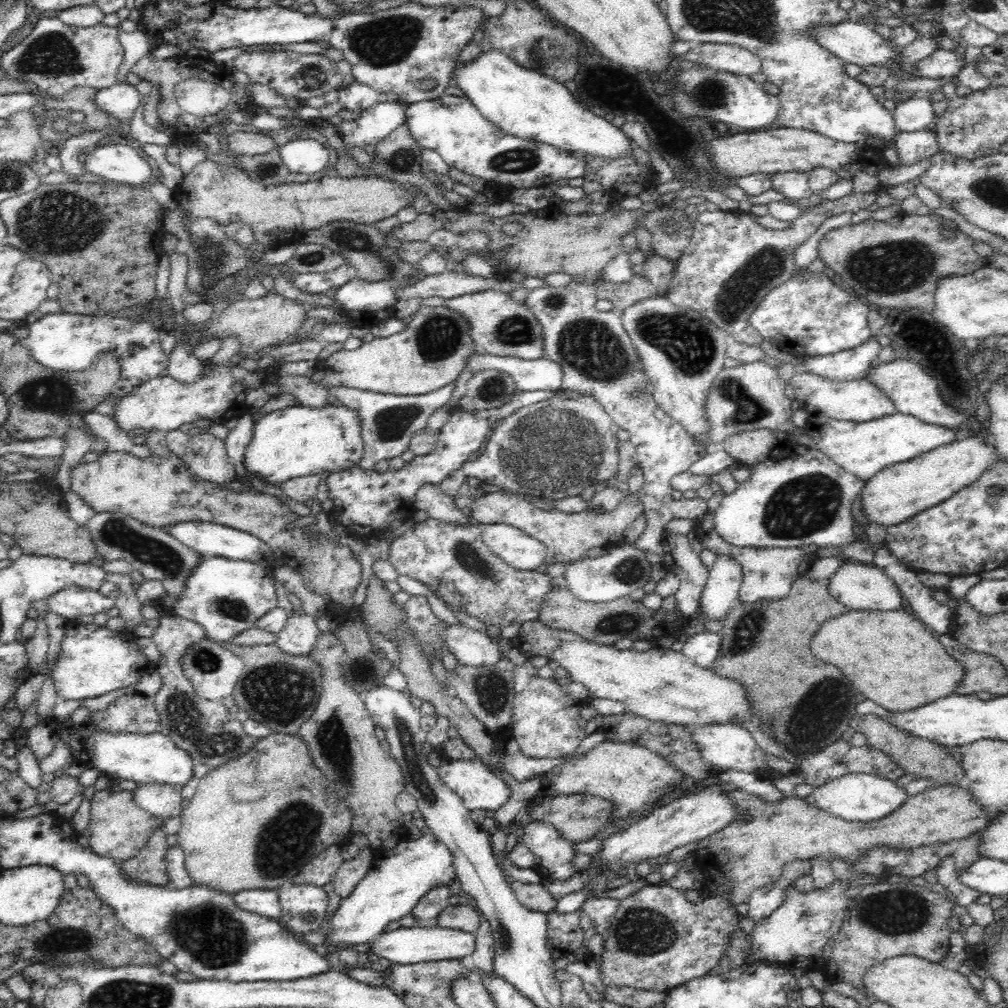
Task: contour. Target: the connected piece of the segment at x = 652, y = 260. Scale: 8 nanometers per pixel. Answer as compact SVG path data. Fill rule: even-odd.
M654 254L646 256L643 262L632 266L631 269L633 275L650 279L652 286L656 287L657 294L665 296L676 268L675 264L675 261Z

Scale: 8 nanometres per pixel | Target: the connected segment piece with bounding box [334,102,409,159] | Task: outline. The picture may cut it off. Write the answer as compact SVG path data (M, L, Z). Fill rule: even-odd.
M378 102L362 111L362 115L357 120L343 120L340 125L334 126L336 133L343 140L350 159L353 158L349 151L354 146L359 146L364 150L366 145L374 148L392 131L405 124L408 108L408 105L398 102Z

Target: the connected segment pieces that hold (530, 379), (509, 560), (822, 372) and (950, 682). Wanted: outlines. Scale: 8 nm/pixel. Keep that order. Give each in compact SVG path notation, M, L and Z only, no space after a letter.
M476 352L468 358L466 367L473 374L484 369L510 373L518 391L559 390L563 382L562 367L546 358L540 360L522 360L515 356L494 356Z
M486 524L481 538L495 556L515 570L535 571L548 556L544 544L511 525Z
M872 335L853 349L826 356L807 357L805 365L798 363L798 368L835 381L862 379L880 350L882 346L878 338Z
M908 608L884 612L850 609L846 614L840 614L834 620L822 624L820 632L812 640L812 654L824 662L838 666L850 678L852 686L858 692L862 692L868 700L891 712L916 710L924 704L950 696L964 678L964 667L947 654L933 631L917 619Z

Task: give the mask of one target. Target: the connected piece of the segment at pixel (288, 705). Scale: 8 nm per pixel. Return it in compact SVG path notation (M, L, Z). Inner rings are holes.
M276 644L259 646L228 645L228 651L244 662L244 669L233 690L235 710L239 715L266 725L272 733L296 734L301 724L310 718L322 690L322 668L308 655L292 656L282 652Z

